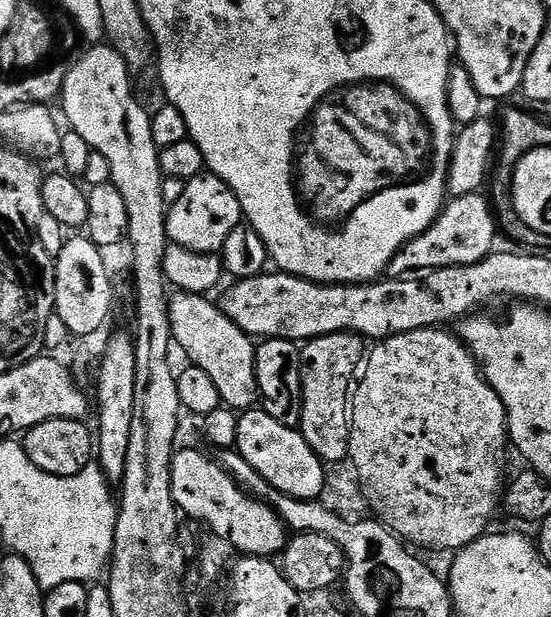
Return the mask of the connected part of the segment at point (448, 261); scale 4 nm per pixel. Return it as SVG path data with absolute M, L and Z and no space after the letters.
M478 193L450 198L442 207L437 220L423 233L409 240L389 262L388 278L400 279L414 273L438 271L444 267L475 265L494 254L493 242L496 241L497 235L499 239L499 224L495 207L492 207L483 196L484 194Z

